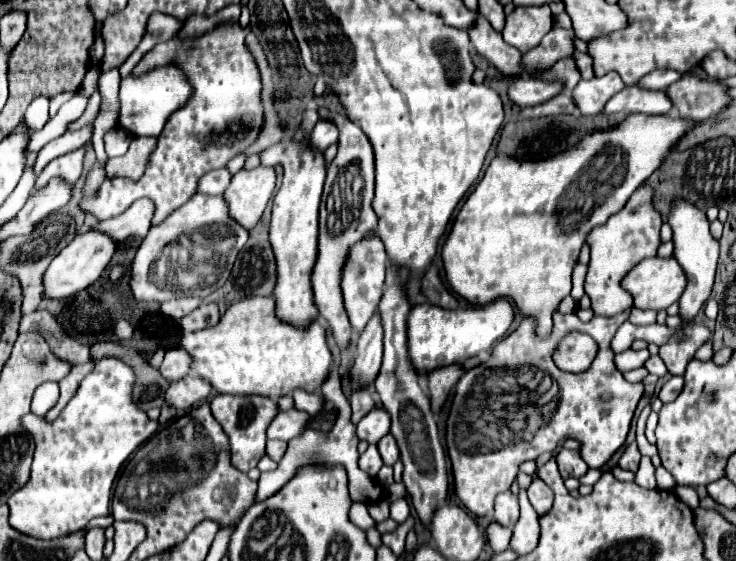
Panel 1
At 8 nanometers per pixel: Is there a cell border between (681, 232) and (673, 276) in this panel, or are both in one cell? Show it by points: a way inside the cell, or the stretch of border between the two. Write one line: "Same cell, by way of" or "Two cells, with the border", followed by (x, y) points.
Two cells, with the border (673, 257), (678, 261), (678, 264), (683, 268), (684, 274), (687, 276), (686, 289), (682, 296), (680, 296), (679, 301)

